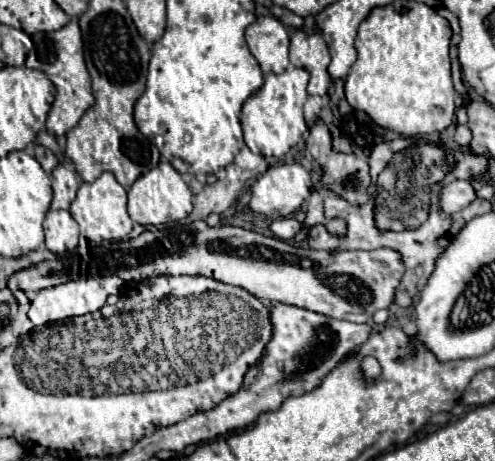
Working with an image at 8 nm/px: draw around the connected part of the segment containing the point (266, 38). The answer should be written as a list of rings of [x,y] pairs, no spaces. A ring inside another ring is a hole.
[[[258,16],[246,28],[246,42],[262,72],[284,72],[288,62],[288,32],[280,20],[272,16]]]

